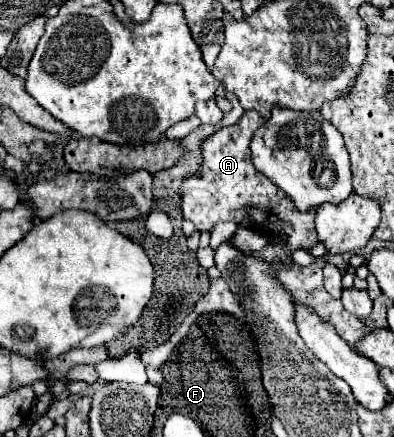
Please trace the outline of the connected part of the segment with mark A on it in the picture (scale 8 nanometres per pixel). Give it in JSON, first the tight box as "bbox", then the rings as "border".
{"bbox":[182,111,318,255],"border":[[[246,111],[244,117],[202,143],[204,151],[204,163],[202,171],[194,177],[188,177],[182,183],[182,213],[184,219],[190,219],[198,231],[212,231],[212,227],[218,221],[236,221],[240,223],[242,219],[250,217],[254,221],[254,227],[260,233],[266,235],[288,235],[288,243],[282,245],[282,249],[290,255],[292,249],[308,249],[318,243],[316,239],[316,227],[314,227],[314,213],[302,213],[292,207],[292,201],[280,187],[276,187],[266,175],[258,173],[252,165],[252,155],[250,155],[250,141],[254,131],[264,123],[266,119],[256,115],[256,111]]]}

